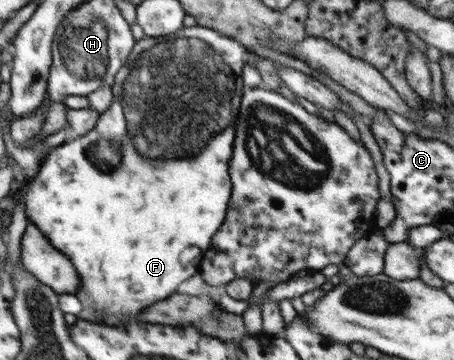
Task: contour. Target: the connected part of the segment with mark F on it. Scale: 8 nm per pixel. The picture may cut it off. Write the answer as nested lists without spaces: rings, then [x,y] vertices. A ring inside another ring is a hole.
[[[198,24],[192,27],[183,26],[176,32],[166,36],[146,37],[136,41],[133,51],[128,56],[124,66],[116,74],[115,83],[111,86],[113,92],[112,102],[107,110],[98,117],[94,128],[84,136],[79,136],[69,143],[63,142],[56,148],[52,148],[51,153],[42,163],[38,175],[26,188],[24,204],[26,204],[26,216],[29,222],[34,223],[48,237],[48,240],[51,240],[53,247],[68,256],[76,267],[76,272],[80,272],[80,291],[78,291],[78,294],[85,292],[89,297],[91,301],[89,308],[92,308],[101,318],[101,320],[94,320],[94,322],[118,328],[122,328],[130,322],[136,322],[134,316],[142,308],[150,306],[150,304],[154,304],[158,300],[169,298],[170,294],[184,280],[188,280],[196,272],[199,273],[199,264],[203,257],[202,252],[211,245],[212,237],[223,226],[229,208],[232,188],[229,163],[233,153],[234,132],[236,132],[234,124],[238,120],[238,108],[240,108],[244,86],[246,85],[242,79],[242,72],[246,65],[245,54],[247,50],[237,40]],[[190,246],[198,246],[201,253],[198,258],[194,259],[196,262],[184,266],[180,262],[180,254],[182,254],[182,250],[186,250]]]

